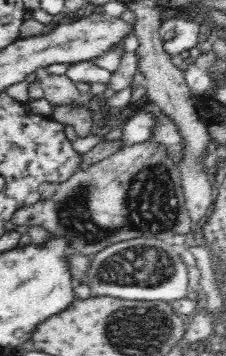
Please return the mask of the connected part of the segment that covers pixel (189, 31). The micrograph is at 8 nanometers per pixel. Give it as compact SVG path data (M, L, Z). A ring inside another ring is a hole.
M176 16L161 22L159 34L164 52L185 55L190 49L196 48L199 25L193 18L187 21Z

